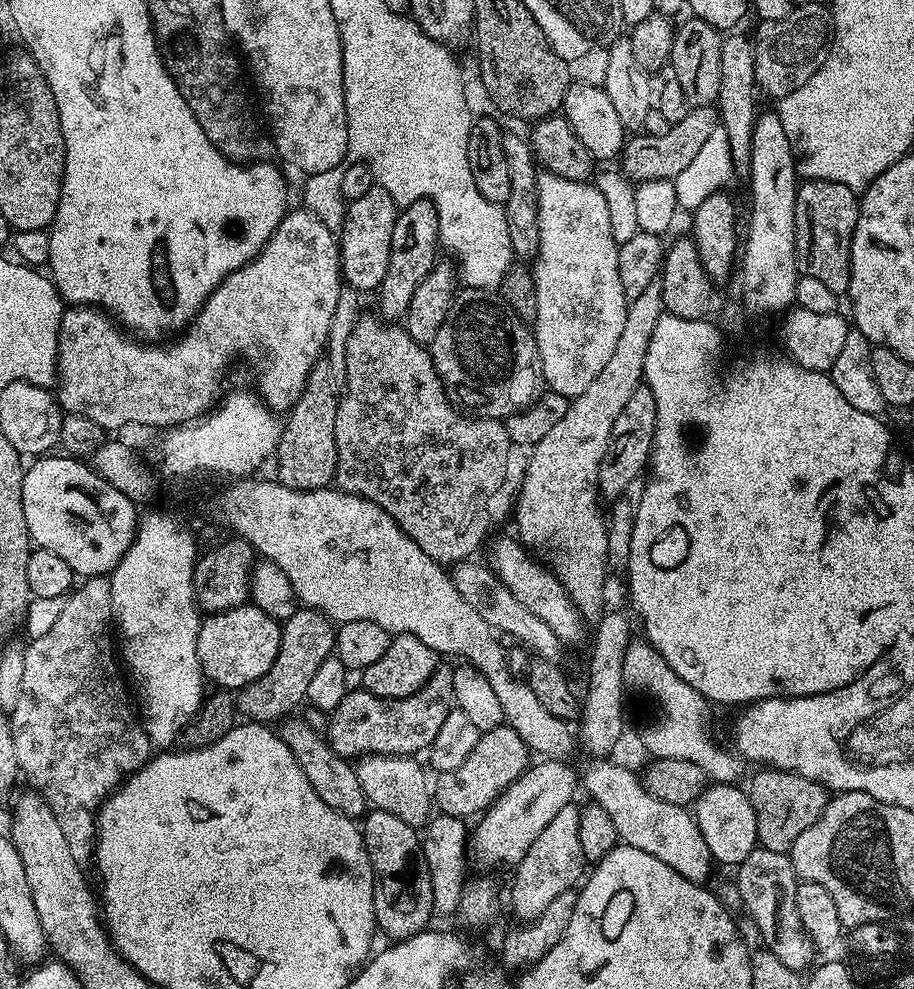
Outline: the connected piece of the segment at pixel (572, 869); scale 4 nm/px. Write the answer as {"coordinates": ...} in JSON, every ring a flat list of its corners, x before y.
{"coordinates":[[575,803,562,806,562,810,558,810,557,816,547,823,542,834,538,834,534,846,526,850,526,858,515,865,513,872,516,873,512,876,512,912,517,916,517,921,532,920,542,914,542,910,550,906,558,894,573,891,581,883,586,872,586,861,582,854,582,842,578,838,579,821,580,808]]}

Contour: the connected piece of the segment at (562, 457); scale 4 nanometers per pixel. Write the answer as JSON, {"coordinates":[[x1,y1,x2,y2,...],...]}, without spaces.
{"coordinates":[[659,283,646,286,646,290,642,290,642,294,638,298,632,300,628,306,628,313,626,314,626,326,622,326,622,335,618,337,618,346,614,346,614,354,606,362,606,367,603,368,602,374,598,374,598,378,594,378,594,382,590,382,590,386,586,386,586,390,582,390,582,394,571,397,568,409,566,410,566,418,561,418,559,422,542,437,542,442,531,445,528,456,528,465,524,468,524,481,520,484,520,497,516,500,516,530,515,535,518,537,520,543,524,548,533,550,537,548,540,552,545,552,548,555,546,560,547,567,550,569,553,576,560,580,560,584,568,592,568,596,572,599,572,604,585,621,596,622,601,619,602,613,600,611,604,608,604,579,607,578,608,572,610,573,610,565,608,563,608,520,606,519,606,512,600,509,600,504,596,501,598,499,598,486,599,486,599,464,606,454,607,443,610,442,610,432,613,429,614,422,617,421,618,414,621,413,622,408,630,399,630,394,634,393,636,387,642,384,644,379,644,367,646,366,646,350,650,347,650,338,654,336,654,326,658,326,658,318,665,315,664,303,662,302,662,287]]}

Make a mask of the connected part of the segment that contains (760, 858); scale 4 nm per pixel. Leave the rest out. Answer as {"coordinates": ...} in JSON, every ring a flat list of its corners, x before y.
{"coordinates":[[757,846,753,852,746,854,735,872,734,883,740,895,740,903,743,911,748,911,747,919,758,926,763,947,773,952,778,962,790,966,790,970,803,973,811,969,814,964,812,955,817,955,818,949,806,934,802,918,798,918,798,908,794,906,798,877,792,869,791,855]]}

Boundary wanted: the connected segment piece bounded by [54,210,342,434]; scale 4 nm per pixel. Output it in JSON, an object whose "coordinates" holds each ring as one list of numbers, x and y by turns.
{"coordinates":[[289,211,259,256,238,271,231,272,209,294,200,313,193,318,183,335,171,341,172,345,130,338,113,317,95,306,65,307,56,359,58,387,54,392,61,409,98,422,98,426,102,426,108,434,116,434,127,424,159,430,175,428,177,424,191,424,211,412,221,399,220,379,228,363,235,356,249,356,256,360,254,388,260,399,277,414,291,410,306,386,310,370,325,351,330,322,334,322,334,306,338,306,342,291,337,233,328,229,314,213,299,211]]}

